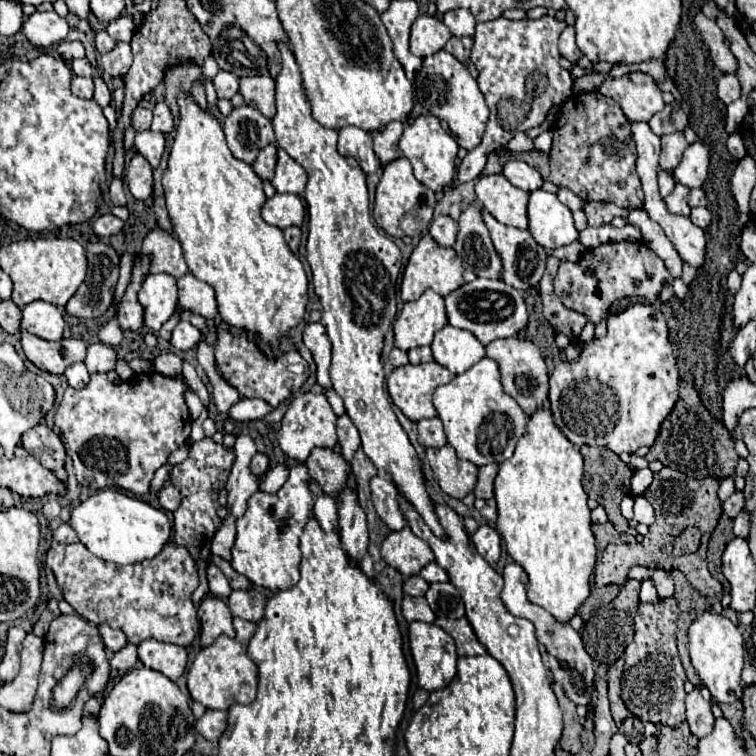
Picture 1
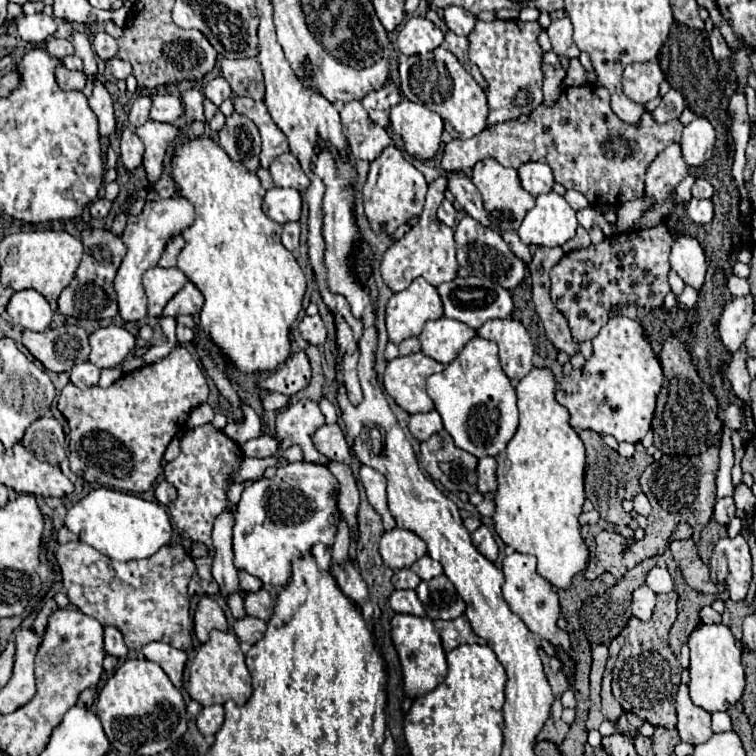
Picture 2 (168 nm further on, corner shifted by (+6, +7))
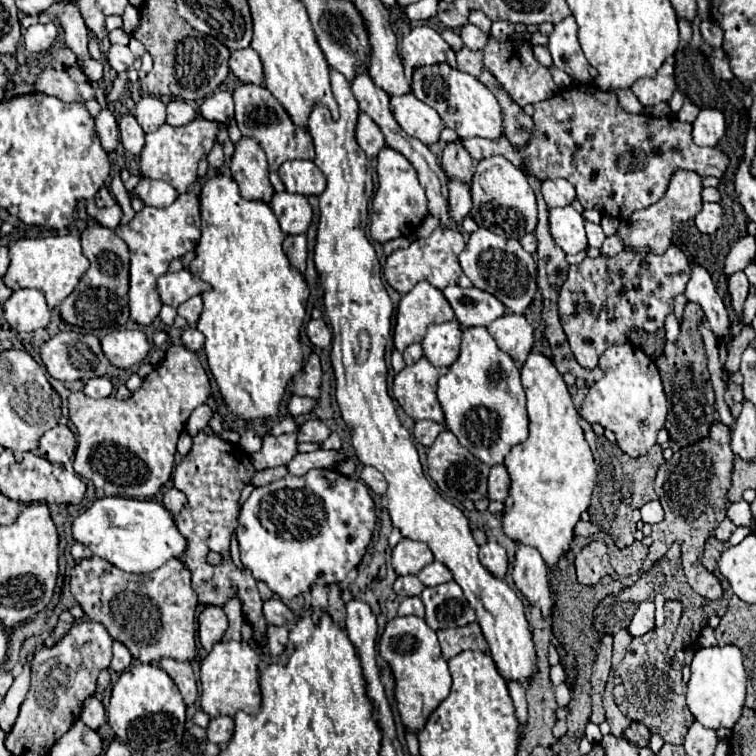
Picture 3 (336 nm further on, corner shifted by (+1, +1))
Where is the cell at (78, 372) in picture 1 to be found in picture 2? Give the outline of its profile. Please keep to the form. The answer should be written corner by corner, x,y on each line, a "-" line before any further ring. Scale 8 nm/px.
90,361
86,363
80,363
76,365
70,373
70,381
80,387
80,389
86,389
86,387
92,387
92,385
98,385
98,379
100,379
100,369
96,369
96,365
92,365

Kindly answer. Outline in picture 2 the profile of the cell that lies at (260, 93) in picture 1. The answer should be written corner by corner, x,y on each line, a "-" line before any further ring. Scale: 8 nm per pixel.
254,57
222,59
220,69
222,69
222,77
230,83
234,95
252,97
252,99
264,97
264,79
260,65

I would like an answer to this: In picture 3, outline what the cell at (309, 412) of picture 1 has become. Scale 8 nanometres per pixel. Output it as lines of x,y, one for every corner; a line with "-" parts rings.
309,417
307,421
301,423
297,431
297,441
313,441
313,443
323,443
329,437
331,429
317,417

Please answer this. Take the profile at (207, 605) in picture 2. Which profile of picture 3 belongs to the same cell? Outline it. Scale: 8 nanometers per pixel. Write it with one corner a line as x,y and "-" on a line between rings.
205,607
199,615
199,641
205,651
211,651
213,643
221,641
227,631
227,617
221,607

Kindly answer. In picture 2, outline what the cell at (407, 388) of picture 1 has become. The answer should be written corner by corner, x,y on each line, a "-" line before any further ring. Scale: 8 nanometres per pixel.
424,353
396,357
386,367
384,389
410,415
428,413
434,403
426,393
426,379
438,371
444,371
444,365

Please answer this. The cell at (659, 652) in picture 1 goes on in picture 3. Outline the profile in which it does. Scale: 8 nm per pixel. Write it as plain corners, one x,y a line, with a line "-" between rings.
665,601
665,623
661,627
651,629
649,633
641,635
641,637
633,637
625,659
619,663
617,667
617,681
619,685
615,687
617,695
615,695
615,703
617,707
633,721
643,723
651,733
659,733
663,737
665,743
673,743
673,745
681,745
689,725
693,723
693,715
685,703
685,693
687,693
687,685
681,681
681,663
673,661
673,665
667,661
665,653
669,649
669,643
673,639
673,633
679,625
681,619
681,603
679,601

